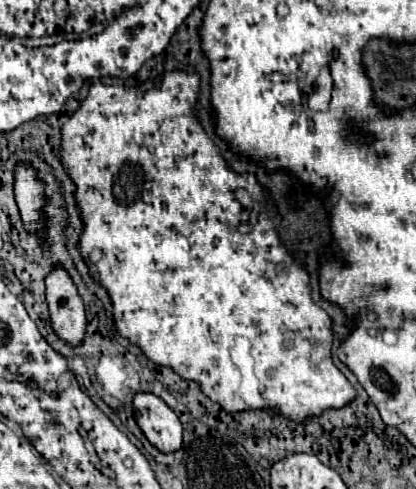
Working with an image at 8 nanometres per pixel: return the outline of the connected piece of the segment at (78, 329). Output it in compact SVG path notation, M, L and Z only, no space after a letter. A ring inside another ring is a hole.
M63 269L51 271L45 283L51 327L55 335L71 347L81 345L85 339L85 311L77 287Z

